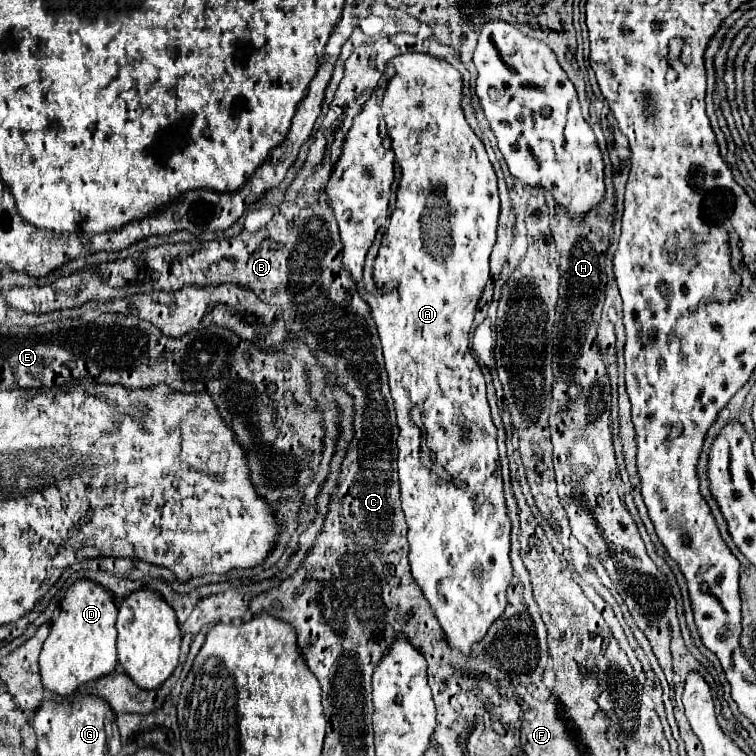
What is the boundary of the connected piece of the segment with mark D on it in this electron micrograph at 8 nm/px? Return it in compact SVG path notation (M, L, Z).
M81 579L81 581L73 583L67 589L67 593L65 593L65 597L61 601L61 613L53 621L51 633L49 633L47 641L43 643L43 649L41 649L39 671L41 671L43 687L53 691L53 693L57 693L57 695L71 695L79 685L113 673L115 667L117 667L117 651L115 651L117 629L115 629L115 619L117 619L117 607L113 603L113 595L107 589L103 589L101 585L97 585L97 583L89 581L89 579Z

